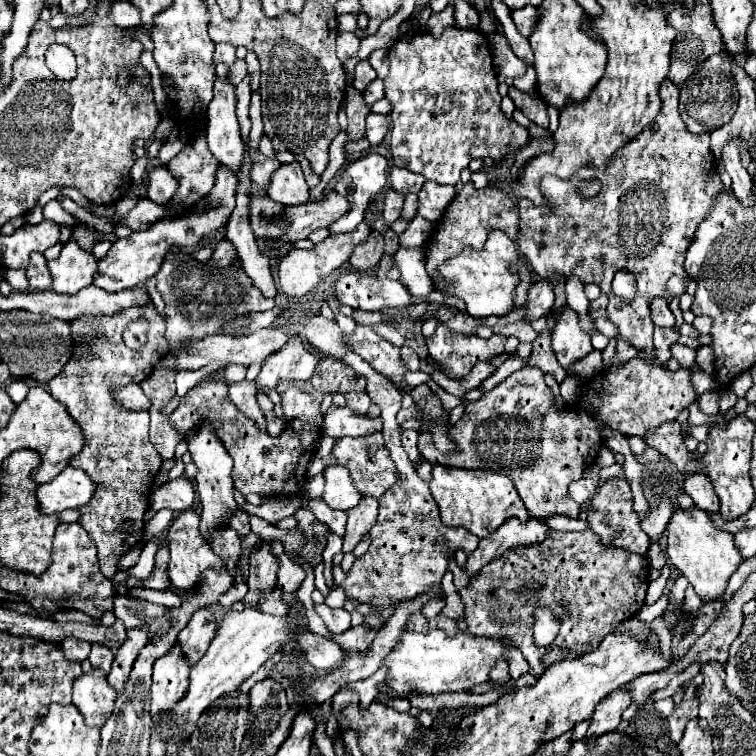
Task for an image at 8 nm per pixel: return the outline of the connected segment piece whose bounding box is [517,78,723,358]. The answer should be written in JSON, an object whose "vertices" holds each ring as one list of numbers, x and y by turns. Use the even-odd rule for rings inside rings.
{"vertices":[[669,78,663,80,659,86,661,96,661,110,655,118,655,124,651,128,643,130,631,144,623,146,615,156,611,156,611,164,603,172,597,172,597,168,581,168,571,180,561,180,559,176,543,176,543,196,547,196,547,204,551,208,537,208,529,200,519,200,519,252,527,260,527,264,535,270,541,278,551,276,569,276,575,274,581,278,583,284,597,284,601,292,609,296,607,314,609,320,617,328,617,336,625,340,629,346,637,348,641,356,651,358,653,356,653,322,651,322,651,300,653,298,673,298,687,292,687,282,691,276,685,272,685,252,691,246,691,240,695,236,695,228,709,216,709,210,715,202,715,196,723,192,723,182,717,174,717,166,713,160,713,154,709,150,709,136,707,134,691,134,677,110,679,104,679,88,671,84],[581,180,601,180,601,192,599,196,591,200,583,200,577,194,577,186],[625,270,635,276,637,294,631,304,615,302,615,296,611,294,609,286,615,276,615,272]]}

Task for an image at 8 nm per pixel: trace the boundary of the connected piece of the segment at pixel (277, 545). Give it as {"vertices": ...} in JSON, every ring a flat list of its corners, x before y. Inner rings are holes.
{"vertices":[[279,540,271,542,271,552,279,560,279,570,277,570,277,576,279,576,277,586,279,586,279,590,283,594,285,592,295,592,301,586,301,566,287,558,287,554,283,550,283,544]]}

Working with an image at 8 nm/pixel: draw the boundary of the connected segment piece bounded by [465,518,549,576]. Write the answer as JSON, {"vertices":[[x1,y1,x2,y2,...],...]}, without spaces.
{"vertices":[[511,518,501,528,497,528,491,536,483,538,479,542,477,550,467,556,465,572,469,576,475,576,493,558,503,556,503,552,507,552,507,548,537,544,537,542,547,538,547,532,549,532,549,528,537,518,531,518,525,524,519,522,517,518]]}

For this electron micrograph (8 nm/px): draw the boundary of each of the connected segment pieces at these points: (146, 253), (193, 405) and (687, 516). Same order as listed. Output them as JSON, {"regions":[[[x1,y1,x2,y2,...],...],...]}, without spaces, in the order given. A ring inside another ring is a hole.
{"regions":[[[221,166,217,170,217,182,215,182,211,194,205,196,197,204,197,210,187,212,187,214,183,214,179,218,159,220,157,224,153,224,145,232,133,232,129,238,121,238,121,240,113,242,107,256,99,262,93,284,97,288,105,290,105,292,121,292,125,288,133,288,139,282,155,276,161,262,163,262,163,258,165,258,165,254,167,254,167,250,197,246,201,238,219,232,227,224,227,220,229,220,229,216,231,216,231,212,235,208,235,188,237,188,237,176,231,170],[203,204,209,204,207,212,201,212]],[[321,360,311,380,307,382,283,380,283,384,279,384,277,392,281,396,283,416,287,424,279,436,269,436,265,430,261,430,253,420,249,420,241,410,237,410,231,404,225,382,209,380,207,384,197,384,187,392,177,410,169,414,169,422,187,440,193,432,197,432,201,422,209,420,211,428,215,430,215,434,219,436,225,450,235,462,231,476,239,492,265,492,271,496,291,498,303,494,303,484,307,480,307,466,319,448,321,428,323,428,323,412,321,412,323,396,343,394,347,406,353,412,365,414,371,406,371,398,367,396,365,386,367,384,363,384,363,376,355,374,353,368,349,368,345,362]],[[699,508,675,510,673,518,667,524,667,556,671,564,689,580,695,592,701,596,703,602,721,600,729,576,741,564,741,554,733,544,733,534,719,530,707,512]]]}

